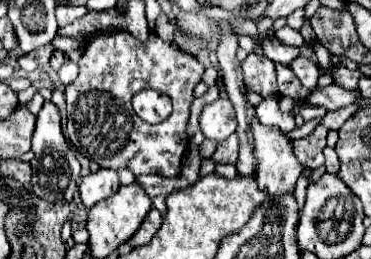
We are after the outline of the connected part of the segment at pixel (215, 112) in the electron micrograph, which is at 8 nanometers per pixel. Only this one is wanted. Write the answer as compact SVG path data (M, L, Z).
M219 98L211 104L207 104L203 108L201 114L201 132L205 134L205 138L215 140L215 142L223 142L227 140L235 128L237 128L237 120L235 120L235 110L229 98Z

